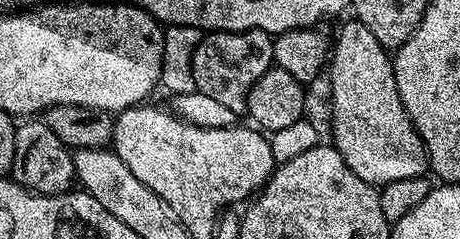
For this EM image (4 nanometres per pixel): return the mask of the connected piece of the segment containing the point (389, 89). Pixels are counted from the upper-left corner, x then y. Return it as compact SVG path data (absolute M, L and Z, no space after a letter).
M350 20L333 38L329 50L329 74L331 70L331 138L335 150L341 152L345 164L361 176L370 186L382 188L393 180L405 180L409 176L424 176L428 173L427 149L412 124L411 117L405 112L405 104L397 90L395 63L392 55L357 20Z

